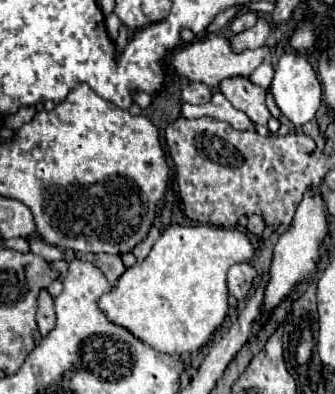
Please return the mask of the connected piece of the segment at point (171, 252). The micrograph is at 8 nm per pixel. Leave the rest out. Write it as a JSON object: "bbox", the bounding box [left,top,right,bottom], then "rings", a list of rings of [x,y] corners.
{"bbox":[99,224,267,352],"rings":[[[171,224],[163,230],[149,256],[125,270],[113,292],[101,296],[99,306],[109,320],[129,328],[157,352],[197,352],[227,316],[227,270],[237,262],[249,262],[267,236],[265,232],[261,240],[253,242],[237,228]]]}

